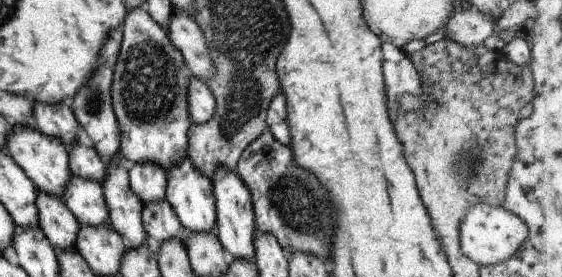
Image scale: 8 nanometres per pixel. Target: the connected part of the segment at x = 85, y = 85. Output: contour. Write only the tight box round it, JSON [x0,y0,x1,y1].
[69,29,121,162]

